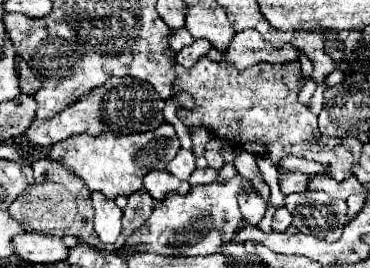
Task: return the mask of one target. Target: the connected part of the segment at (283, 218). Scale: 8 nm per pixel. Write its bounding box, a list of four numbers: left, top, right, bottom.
[273,208,291,232]

